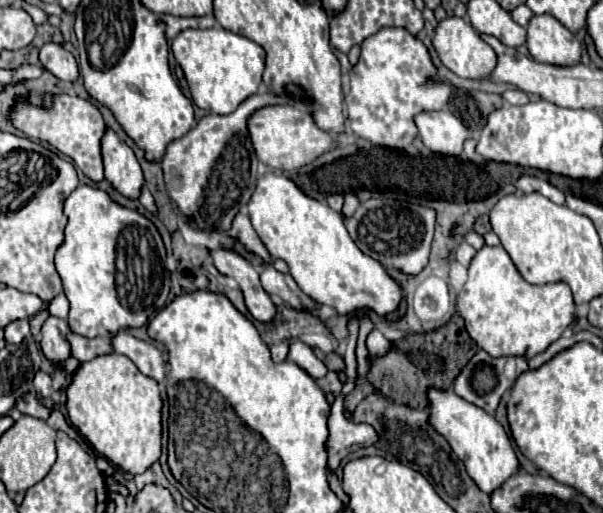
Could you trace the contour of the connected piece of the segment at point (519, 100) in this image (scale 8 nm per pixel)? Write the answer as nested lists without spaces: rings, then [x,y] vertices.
[[[506,90],[506,92],[502,94],[502,98],[504,98],[508,104],[528,104],[528,102],[530,102],[528,94],[522,92],[522,90]]]

